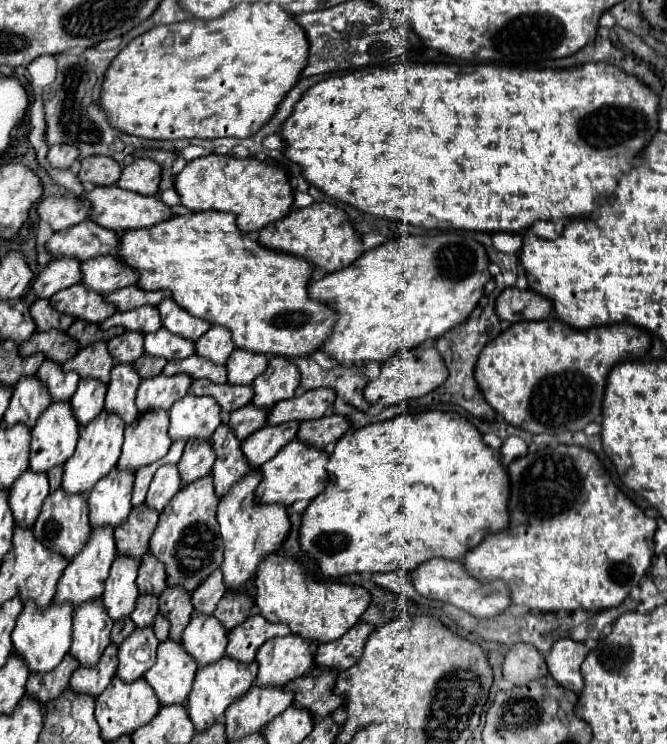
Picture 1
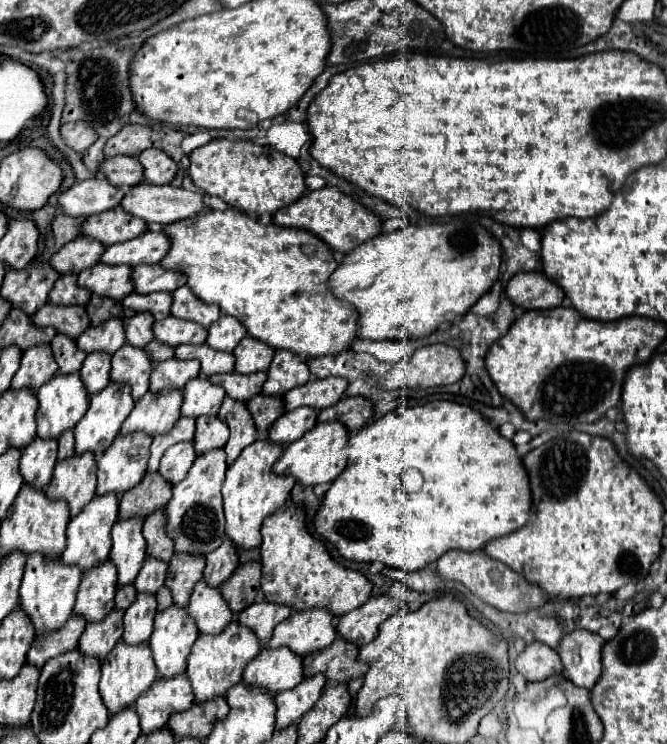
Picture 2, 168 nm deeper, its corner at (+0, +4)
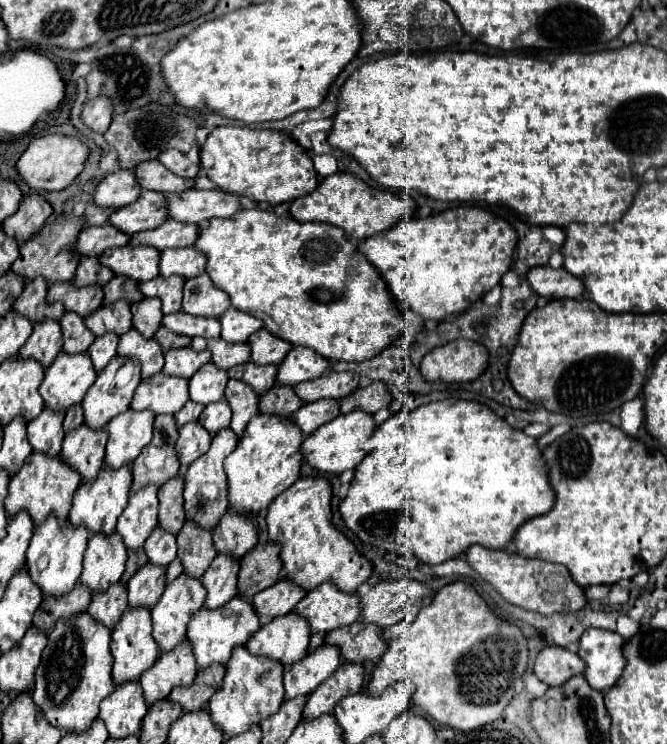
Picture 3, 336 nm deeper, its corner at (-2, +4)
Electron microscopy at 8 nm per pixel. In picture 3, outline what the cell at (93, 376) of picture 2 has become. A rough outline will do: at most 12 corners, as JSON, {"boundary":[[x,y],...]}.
{"boundary":[[116,333],[96,337],[88,349],[96,371],[116,355]]}

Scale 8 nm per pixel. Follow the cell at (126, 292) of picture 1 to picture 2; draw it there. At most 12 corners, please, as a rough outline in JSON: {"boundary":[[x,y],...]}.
{"boundary":[[158,265],[132,269],[136,293],[172,293],[186,285],[178,271]]}

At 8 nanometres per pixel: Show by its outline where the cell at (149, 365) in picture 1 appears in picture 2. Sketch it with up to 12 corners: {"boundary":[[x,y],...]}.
{"boundary":[[152,339],[146,347],[148,357],[158,363],[174,355],[174,347],[166,347]]}

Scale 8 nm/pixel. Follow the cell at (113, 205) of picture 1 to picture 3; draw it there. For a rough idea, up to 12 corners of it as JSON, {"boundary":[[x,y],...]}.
{"boundary":[[190,189],[166,199],[170,219],[184,223],[228,219],[240,195]]}

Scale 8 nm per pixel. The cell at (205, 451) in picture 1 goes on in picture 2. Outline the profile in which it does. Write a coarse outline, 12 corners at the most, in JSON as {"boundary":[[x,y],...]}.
{"boundary":[[218,417],[196,419],[196,455],[224,447],[228,427]]}

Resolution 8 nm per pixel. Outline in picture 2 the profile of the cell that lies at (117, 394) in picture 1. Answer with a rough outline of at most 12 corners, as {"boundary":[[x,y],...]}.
{"boundary":[[124,345],[112,355],[110,381],[138,401],[152,371],[146,351]]}

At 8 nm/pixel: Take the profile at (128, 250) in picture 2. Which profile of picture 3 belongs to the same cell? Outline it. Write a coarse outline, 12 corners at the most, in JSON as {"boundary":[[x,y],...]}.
{"boundary":[[168,219],[132,235],[132,245],[192,247],[198,225]]}

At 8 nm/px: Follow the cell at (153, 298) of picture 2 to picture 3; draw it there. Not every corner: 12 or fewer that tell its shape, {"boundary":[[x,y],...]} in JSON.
{"boundary":[[180,277],[140,283],[144,297],[160,297],[164,315],[182,309]]}

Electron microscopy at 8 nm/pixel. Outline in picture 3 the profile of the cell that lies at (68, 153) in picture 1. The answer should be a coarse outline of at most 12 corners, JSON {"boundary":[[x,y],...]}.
{"boundary":[[98,95],[84,105],[82,119],[104,133],[112,121],[112,99]]}

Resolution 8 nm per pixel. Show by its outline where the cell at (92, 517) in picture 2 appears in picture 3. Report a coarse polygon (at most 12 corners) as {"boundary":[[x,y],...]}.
{"boundary":[[102,467],[76,489],[74,525],[110,535],[128,503],[130,467]]}

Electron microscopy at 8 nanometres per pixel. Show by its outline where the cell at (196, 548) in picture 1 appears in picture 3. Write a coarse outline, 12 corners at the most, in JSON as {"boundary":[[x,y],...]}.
{"boundary":[[226,427],[184,473],[186,519],[214,529],[228,511]]}

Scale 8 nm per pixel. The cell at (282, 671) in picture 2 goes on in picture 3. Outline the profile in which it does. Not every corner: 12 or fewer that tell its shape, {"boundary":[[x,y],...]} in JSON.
{"boundary":[[292,611],[260,625],[246,647],[288,669],[308,651],[308,623]]}

